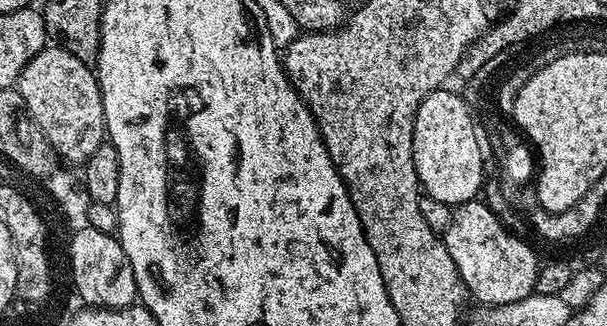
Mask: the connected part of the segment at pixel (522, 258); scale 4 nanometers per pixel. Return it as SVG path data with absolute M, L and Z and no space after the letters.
M469 199L454 206L449 227L441 236L453 263L457 263L457 271L468 294L474 300L476 297L480 306L517 303L535 292L540 258L535 258L534 251L523 242L520 234L505 228L486 200Z

